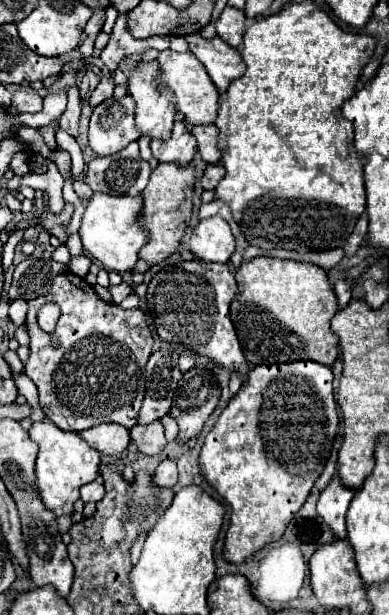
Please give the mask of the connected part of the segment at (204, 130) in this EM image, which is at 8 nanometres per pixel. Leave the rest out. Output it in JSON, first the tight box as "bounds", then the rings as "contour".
{"bounds":[192,124,222,164],"contour":[[[214,124],[194,126],[192,134],[198,140],[198,152],[200,152],[202,160],[208,164],[218,164],[220,156],[222,156],[218,150],[218,128]]]}

